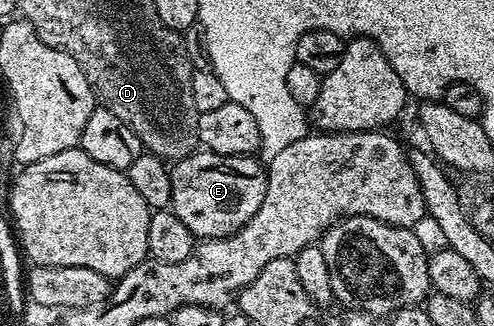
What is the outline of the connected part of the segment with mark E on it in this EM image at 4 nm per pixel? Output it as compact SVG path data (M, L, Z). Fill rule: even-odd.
M203 148L198 152L176 161L170 167L171 172L171 205L170 209L177 216L177 220L181 220L181 224L185 224L185 228L189 228L189 232L193 232L196 239L206 240L209 238L230 238L232 234L236 234L244 224L257 212L257 208L261 208L261 200L265 200L265 188L267 187L267 167L258 157L242 154L241 156L221 156L214 154L213 151Z

